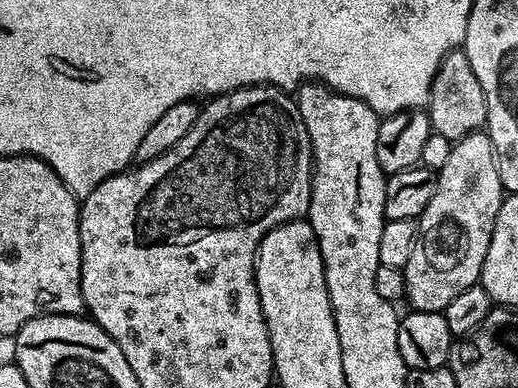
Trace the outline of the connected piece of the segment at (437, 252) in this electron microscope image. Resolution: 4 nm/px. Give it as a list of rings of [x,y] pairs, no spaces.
[[[469,140],[457,143],[448,156],[448,164],[433,175],[434,187],[424,200],[424,208],[420,208],[418,217],[413,219],[414,239],[412,248],[408,248],[408,256],[400,267],[402,271],[401,301],[406,302],[410,314],[442,314],[448,304],[464,288],[475,285],[479,281],[484,264],[484,252],[490,235],[492,212],[496,208],[496,200],[500,193],[500,183],[496,176],[494,161],[485,141]]]

